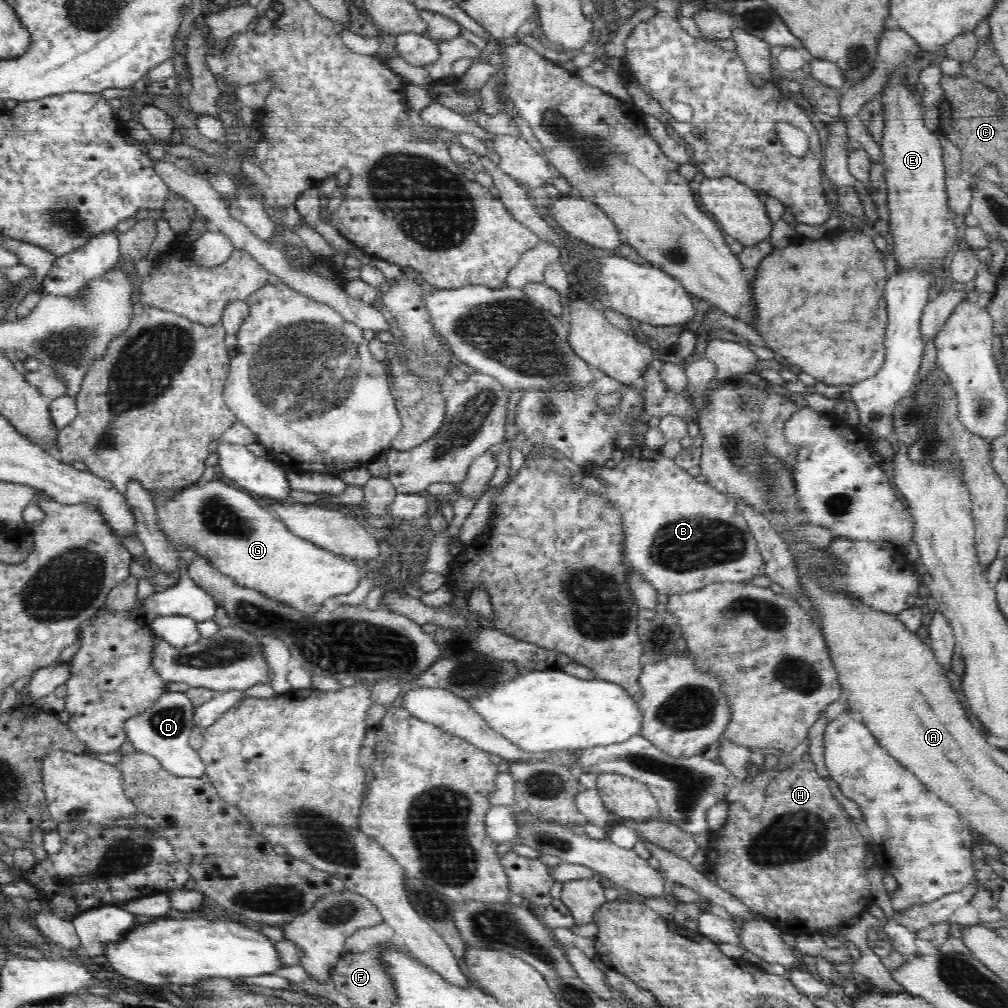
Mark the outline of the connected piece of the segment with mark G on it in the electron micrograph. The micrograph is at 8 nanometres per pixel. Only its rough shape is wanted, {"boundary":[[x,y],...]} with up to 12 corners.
{"boundary":[[212,480],[156,494],[156,525],[303,616],[366,568]]}

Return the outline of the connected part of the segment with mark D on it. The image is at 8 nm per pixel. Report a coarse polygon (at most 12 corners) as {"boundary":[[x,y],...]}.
{"boundary":[[166,691],[126,720],[134,750],[170,774],[200,778],[189,745],[195,709]]}

